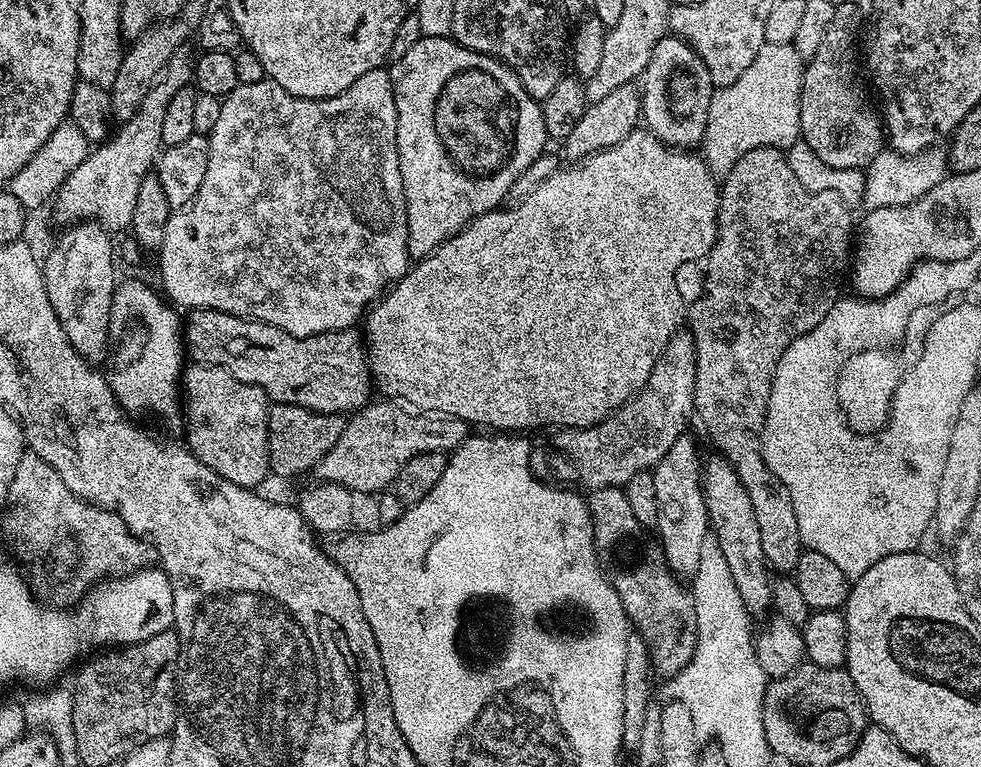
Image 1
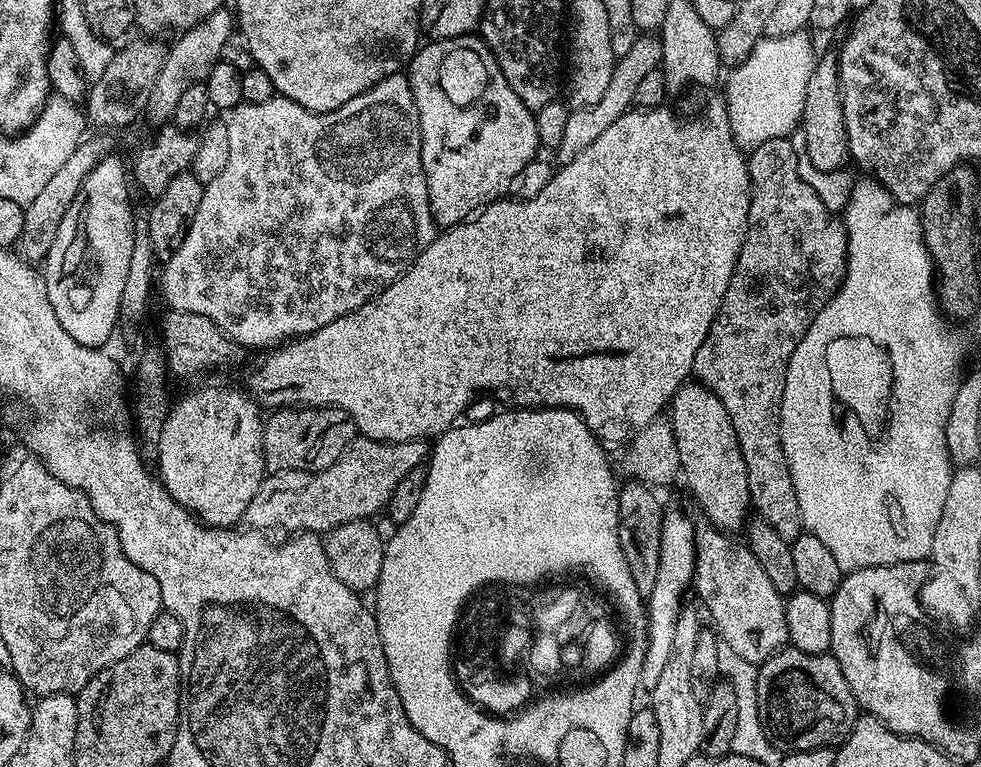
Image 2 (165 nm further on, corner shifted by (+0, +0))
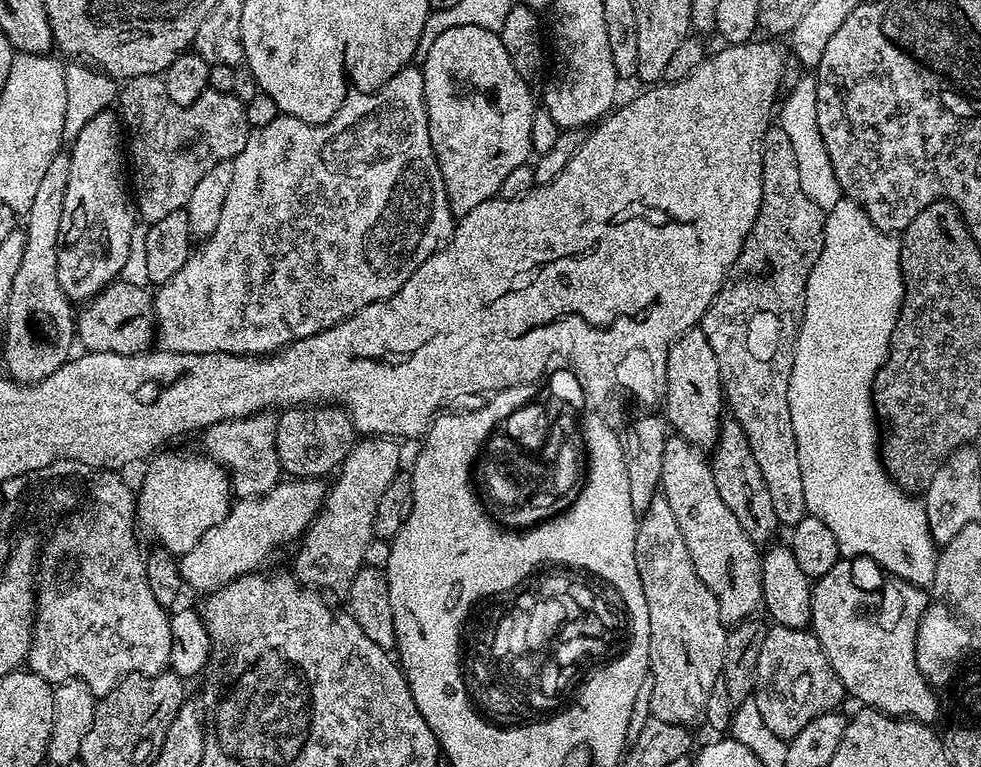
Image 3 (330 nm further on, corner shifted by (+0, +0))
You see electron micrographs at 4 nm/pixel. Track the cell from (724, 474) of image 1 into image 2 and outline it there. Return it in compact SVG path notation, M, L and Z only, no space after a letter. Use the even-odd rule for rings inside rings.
M686 382L672 395L670 423L678 446L682 480L688 483L694 499L700 503L713 528L736 534L745 527L750 516L750 482L746 474L746 458L738 446L738 434L726 414L726 406L709 388L699 382Z

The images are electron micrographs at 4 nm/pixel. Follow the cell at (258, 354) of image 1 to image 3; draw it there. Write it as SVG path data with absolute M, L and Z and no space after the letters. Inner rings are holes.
M117 279L92 296L81 307L84 309L75 313L76 340L79 347L81 344L81 349L90 352L113 352L127 356L149 351L154 340L156 310L153 293L148 291L145 286L134 286Z

